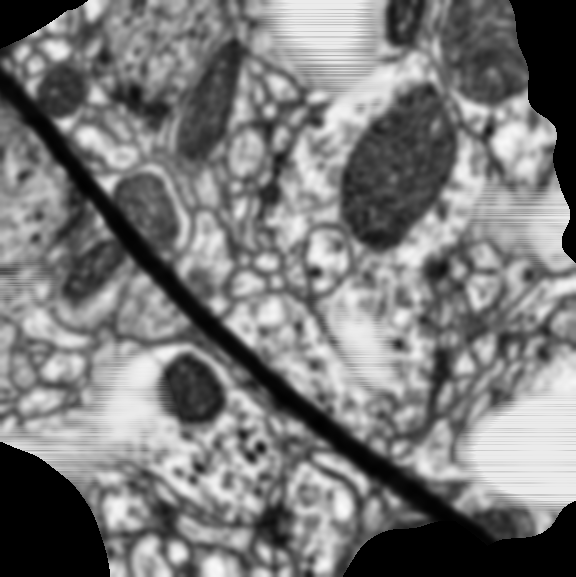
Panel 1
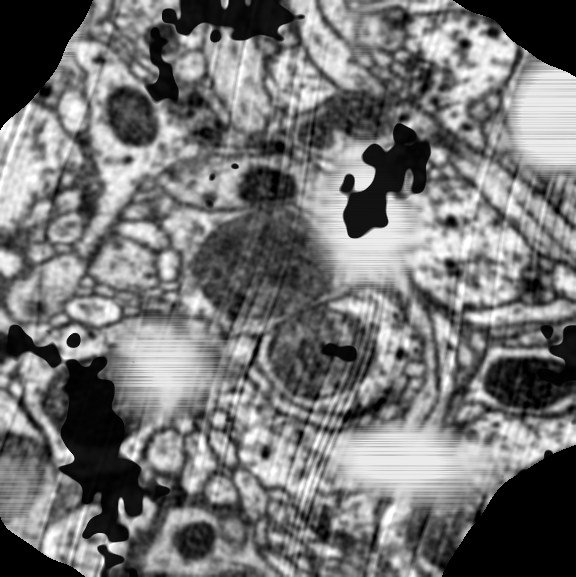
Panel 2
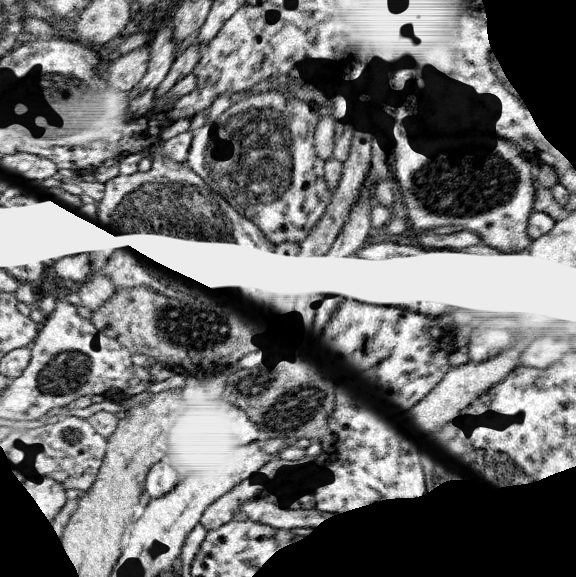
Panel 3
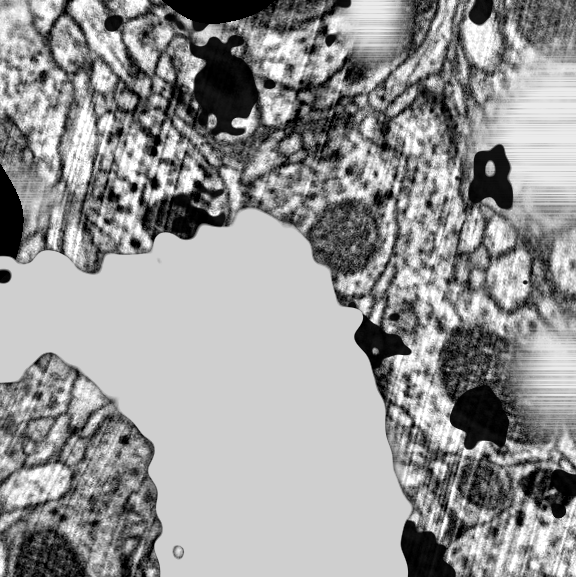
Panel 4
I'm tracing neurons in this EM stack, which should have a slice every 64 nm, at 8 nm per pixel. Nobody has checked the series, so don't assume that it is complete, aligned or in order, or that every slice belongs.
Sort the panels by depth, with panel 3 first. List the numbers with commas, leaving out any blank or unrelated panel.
3, 2, 4, 1

